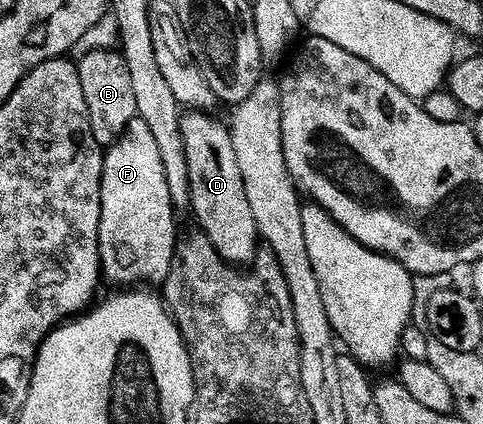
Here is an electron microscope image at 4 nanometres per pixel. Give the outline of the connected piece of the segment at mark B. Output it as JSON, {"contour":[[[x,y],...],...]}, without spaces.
{"contour":[[[115,47],[92,50],[90,54],[79,57],[75,66],[78,70],[78,82],[82,82],[82,98],[86,98],[90,130],[100,145],[113,144],[122,130],[126,130],[129,122],[137,119],[130,70],[126,70],[123,55]]]}

